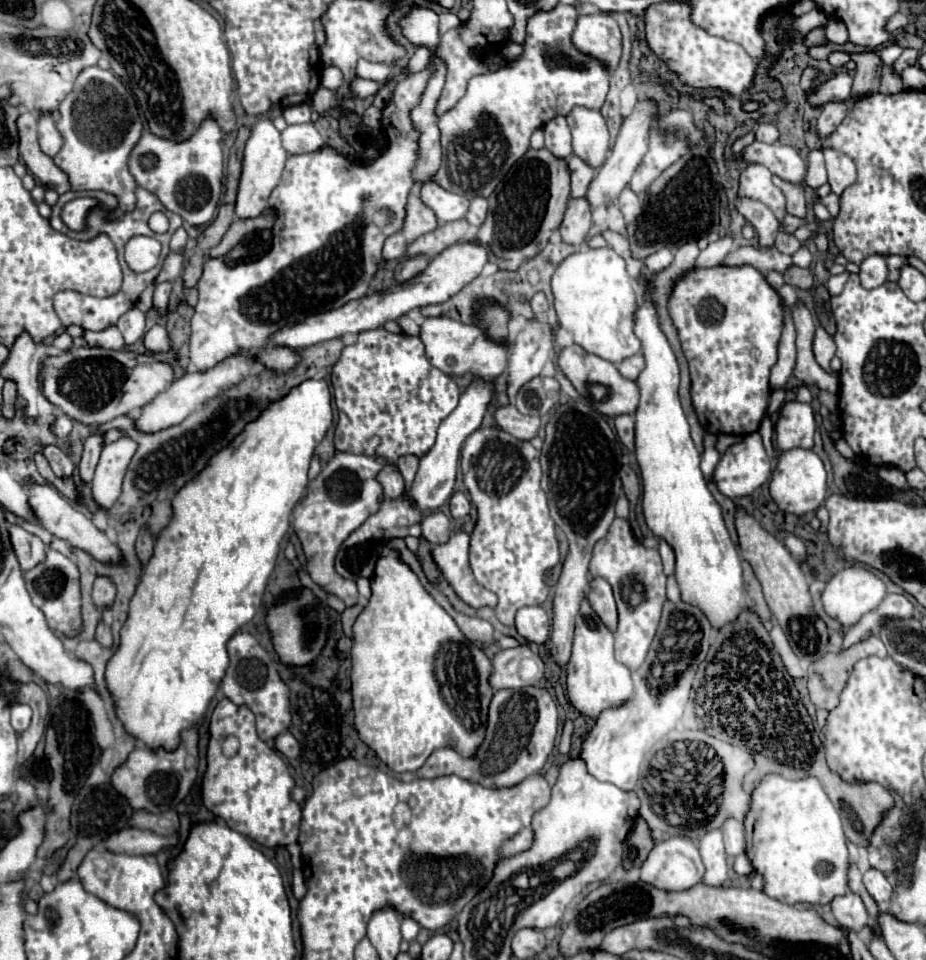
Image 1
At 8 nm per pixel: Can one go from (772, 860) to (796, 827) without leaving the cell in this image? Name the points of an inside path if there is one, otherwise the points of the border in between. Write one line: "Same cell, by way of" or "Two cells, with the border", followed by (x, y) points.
Same cell, by way of (779, 847)

